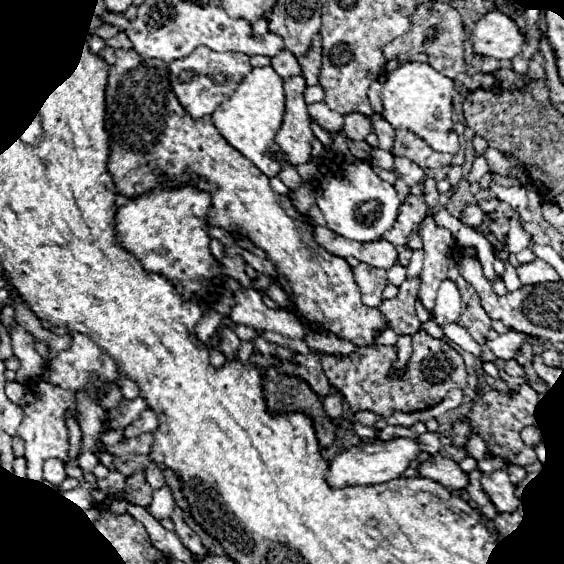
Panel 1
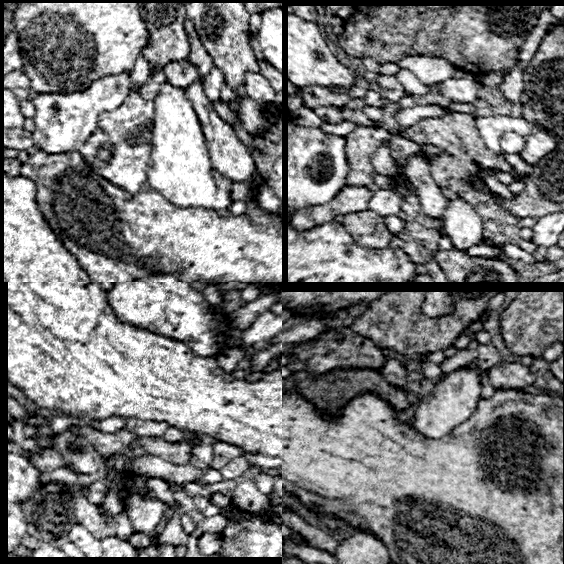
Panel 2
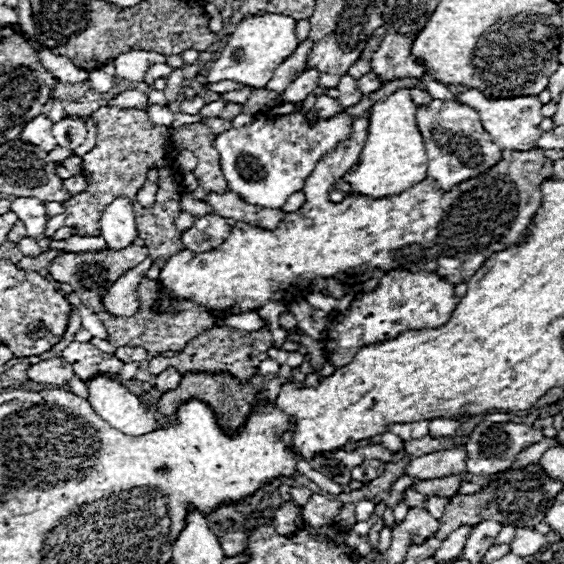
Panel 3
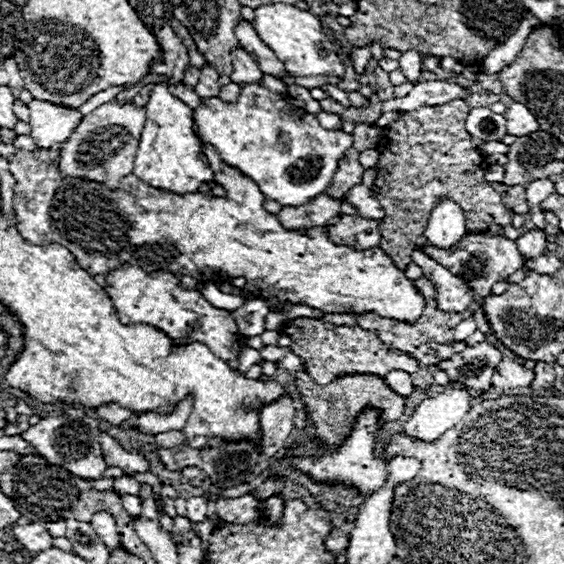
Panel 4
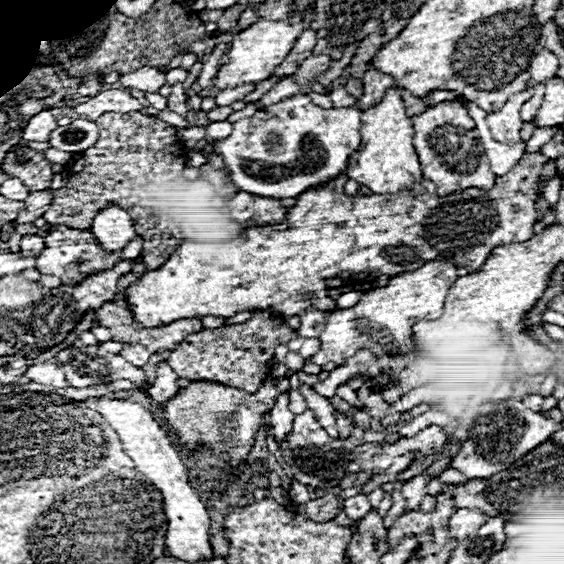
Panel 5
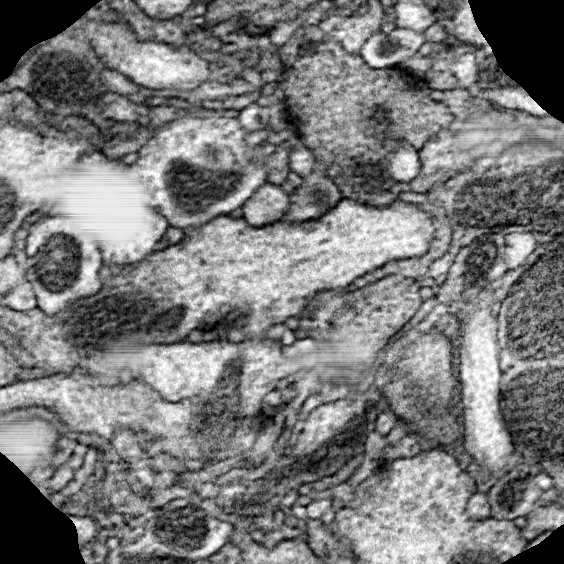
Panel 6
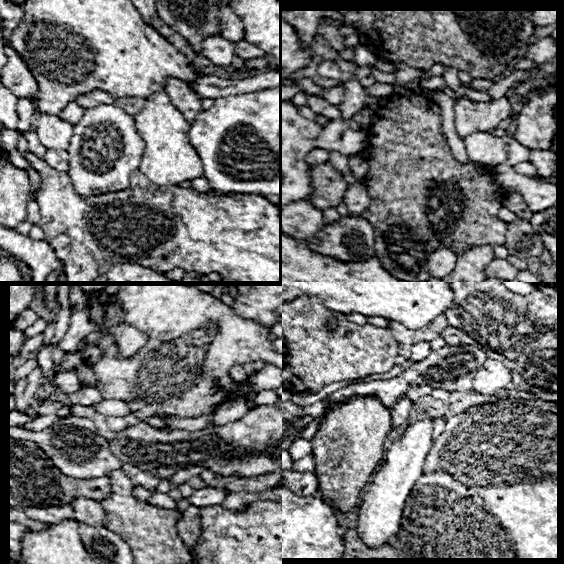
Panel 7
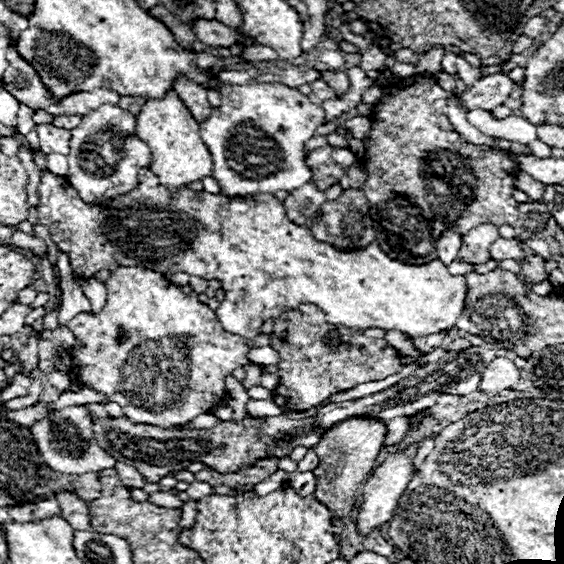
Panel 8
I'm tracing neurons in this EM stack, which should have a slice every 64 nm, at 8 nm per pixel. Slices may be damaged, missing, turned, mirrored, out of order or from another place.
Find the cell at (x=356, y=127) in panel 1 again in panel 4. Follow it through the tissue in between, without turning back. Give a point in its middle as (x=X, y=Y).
(x=246, y=70)

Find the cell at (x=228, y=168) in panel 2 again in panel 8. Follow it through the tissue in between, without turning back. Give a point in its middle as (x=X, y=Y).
(x=266, y=265)

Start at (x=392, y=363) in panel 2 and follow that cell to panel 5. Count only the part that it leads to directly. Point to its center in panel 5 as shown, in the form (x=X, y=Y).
(x=164, y=389)

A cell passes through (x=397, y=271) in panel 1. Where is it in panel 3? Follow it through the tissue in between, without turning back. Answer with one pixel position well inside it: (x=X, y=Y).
(x=188, y=205)

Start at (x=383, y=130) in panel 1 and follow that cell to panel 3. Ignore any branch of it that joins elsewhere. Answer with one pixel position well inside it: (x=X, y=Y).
(x=290, y=69)

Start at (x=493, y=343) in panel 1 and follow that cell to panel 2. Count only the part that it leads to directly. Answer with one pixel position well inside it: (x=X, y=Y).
(x=547, y=232)

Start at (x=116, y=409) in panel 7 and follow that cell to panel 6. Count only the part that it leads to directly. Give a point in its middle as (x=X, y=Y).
(x=210, y=474)

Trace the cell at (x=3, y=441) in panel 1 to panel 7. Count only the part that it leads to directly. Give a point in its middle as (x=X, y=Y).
(x=90, y=512)

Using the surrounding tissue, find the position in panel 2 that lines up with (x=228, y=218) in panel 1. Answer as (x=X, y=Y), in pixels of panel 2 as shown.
(x=207, y=276)

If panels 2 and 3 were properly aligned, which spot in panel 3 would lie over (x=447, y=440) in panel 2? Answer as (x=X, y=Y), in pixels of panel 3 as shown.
(x=116, y=435)

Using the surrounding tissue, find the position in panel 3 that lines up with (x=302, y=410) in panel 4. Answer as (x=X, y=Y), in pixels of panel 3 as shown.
(x=262, y=414)

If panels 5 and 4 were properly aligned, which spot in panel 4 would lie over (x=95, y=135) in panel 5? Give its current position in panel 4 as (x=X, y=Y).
(x=466, y=126)

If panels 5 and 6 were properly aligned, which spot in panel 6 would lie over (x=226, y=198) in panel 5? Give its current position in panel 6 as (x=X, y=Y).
(x=285, y=182)

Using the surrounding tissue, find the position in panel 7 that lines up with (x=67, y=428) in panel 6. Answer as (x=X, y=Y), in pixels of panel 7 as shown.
(x=33, y=306)

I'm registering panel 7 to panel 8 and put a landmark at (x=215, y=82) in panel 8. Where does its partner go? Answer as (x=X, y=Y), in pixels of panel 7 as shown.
(x=210, y=90)

